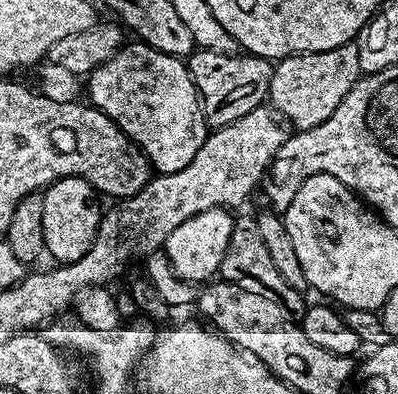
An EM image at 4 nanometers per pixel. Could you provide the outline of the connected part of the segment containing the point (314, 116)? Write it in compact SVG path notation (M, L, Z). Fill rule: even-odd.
M356 42L344 43L326 51L304 51L302 55L288 55L285 59L276 60L268 102L290 128L293 126L297 131L306 131L315 125L323 125L323 121L327 121L327 117L339 109L343 97L351 93L362 75Z

